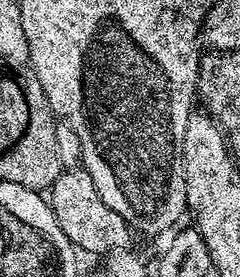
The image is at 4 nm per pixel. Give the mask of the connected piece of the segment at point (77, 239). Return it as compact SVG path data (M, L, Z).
M64 168L61 176L51 184L49 190L49 204L57 215L57 221L61 223L61 231L65 231L71 244L84 254L87 252L106 255L117 249L128 248L132 244L132 226L121 215L117 215L117 211L107 206L93 179L87 174L86 168L78 168Z

